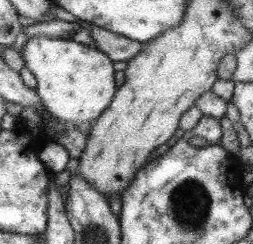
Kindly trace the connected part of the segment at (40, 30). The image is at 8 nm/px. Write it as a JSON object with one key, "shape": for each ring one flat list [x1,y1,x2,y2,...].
{"shape":[[60,19,54,21,44,21,44,23,34,23,24,27,27,38,32,35,46,35,47,37,58,37,65,41,74,41,84,46,92,46,93,42,87,27,79,22,66,22]]}

